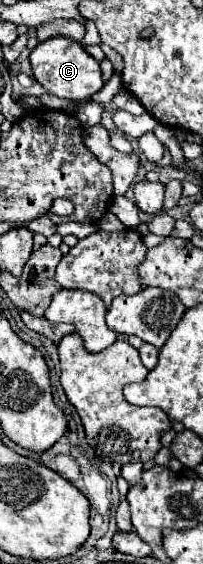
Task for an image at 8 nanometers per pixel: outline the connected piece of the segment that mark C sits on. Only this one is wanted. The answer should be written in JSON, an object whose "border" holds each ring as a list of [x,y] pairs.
{"border":[[[47,39],[39,43],[31,55],[29,55],[33,77],[43,89],[55,97],[63,97],[69,101],[85,101],[91,99],[95,93],[103,89],[103,77],[99,63],[83,49],[81,43],[75,43],[71,39]]]}

